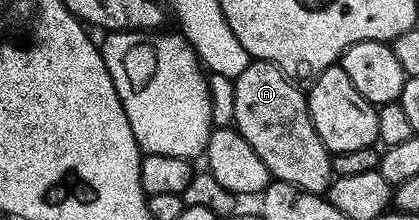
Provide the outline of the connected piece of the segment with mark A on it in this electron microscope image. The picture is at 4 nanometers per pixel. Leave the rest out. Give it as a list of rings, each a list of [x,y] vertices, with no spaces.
[[[252,59],[251,65],[234,77],[233,84],[233,127],[243,135],[245,142],[249,142],[249,146],[253,146],[257,158],[265,162],[272,177],[307,192],[326,193],[333,179],[332,153],[323,145],[313,126],[304,89],[299,89],[302,87],[276,64],[257,59]]]

